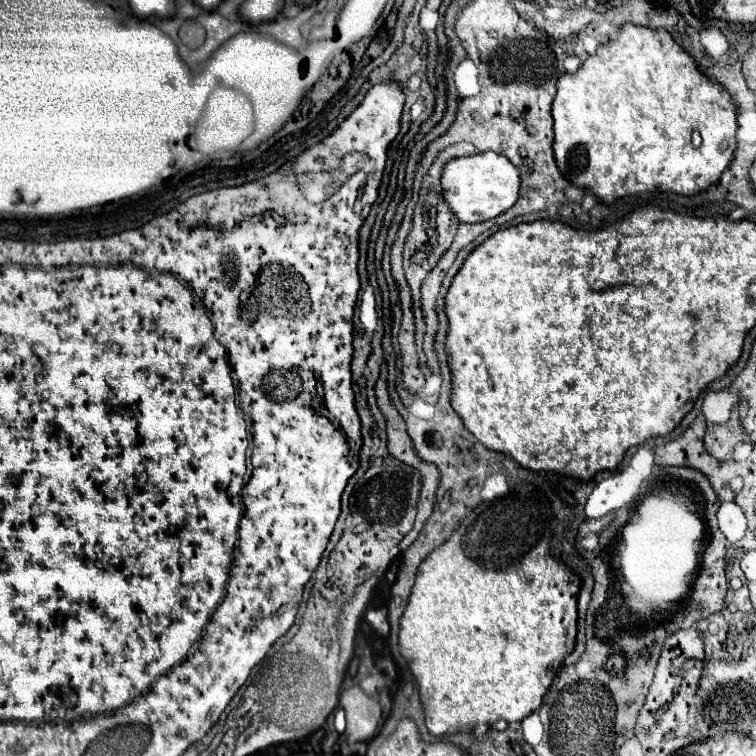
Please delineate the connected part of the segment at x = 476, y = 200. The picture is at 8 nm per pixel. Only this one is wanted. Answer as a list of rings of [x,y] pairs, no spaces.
[[[483,152],[449,160],[441,172],[441,194],[461,224],[485,222],[509,210],[519,196],[519,170],[501,154]]]

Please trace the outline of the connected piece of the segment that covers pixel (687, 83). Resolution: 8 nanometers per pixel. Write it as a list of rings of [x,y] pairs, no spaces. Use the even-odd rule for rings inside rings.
[[[625,24],[619,30],[619,40],[613,40],[613,42],[599,46],[597,52],[593,56],[589,56],[575,74],[563,74],[557,80],[557,96],[555,96],[553,106],[551,106],[551,116],[553,116],[553,132],[555,132],[553,154],[555,154],[555,162],[557,162],[559,172],[563,172],[563,176],[567,176],[567,180],[571,180],[571,184],[575,184],[577,188],[589,190],[603,204],[611,204],[619,198],[641,194],[641,192],[653,192],[653,190],[673,192],[673,194],[681,194],[681,196],[693,196],[697,192],[703,192],[709,186],[719,182],[719,178],[721,178],[723,170],[729,166],[731,154],[735,150],[735,130],[737,130],[735,118],[737,116],[735,116],[735,110],[731,106],[729,94],[719,84],[713,84],[707,76],[703,76],[697,70],[695,60],[683,48],[679,48],[679,44],[673,42],[669,32],[649,30],[649,28],[641,28],[641,26],[633,26],[633,24]],[[695,130],[703,138],[699,148],[691,146],[691,134]]]

